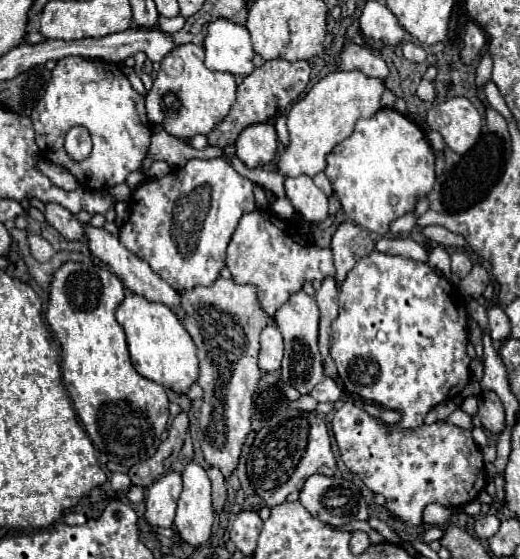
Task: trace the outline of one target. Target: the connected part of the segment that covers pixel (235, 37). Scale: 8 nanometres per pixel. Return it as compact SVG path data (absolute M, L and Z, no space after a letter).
M228 19L212 21L206 29L204 51L210 71L228 71L232 75L250 75L254 71L254 49L244 25Z

